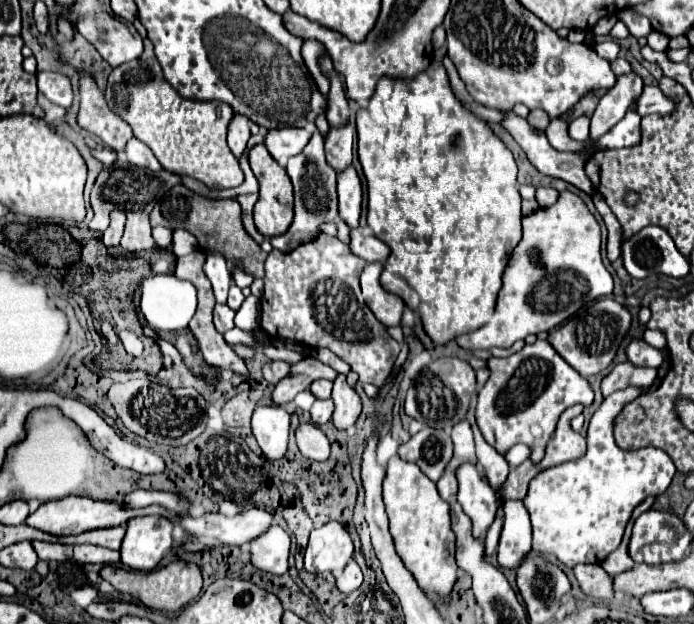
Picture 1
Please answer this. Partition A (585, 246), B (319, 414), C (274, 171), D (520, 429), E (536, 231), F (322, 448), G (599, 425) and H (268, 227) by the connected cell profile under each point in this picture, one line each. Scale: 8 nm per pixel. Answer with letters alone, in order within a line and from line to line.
A E
B
C H
D
F
G

